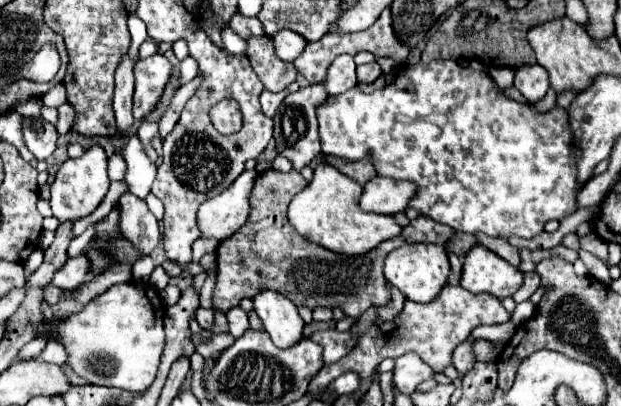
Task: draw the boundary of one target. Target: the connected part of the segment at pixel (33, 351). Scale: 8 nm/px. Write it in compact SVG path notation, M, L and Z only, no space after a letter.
M33 338L29 344L25 344L25 348L21 348L17 360L31 360L31 358L37 358L37 356L43 352L45 344L47 344L45 338Z

